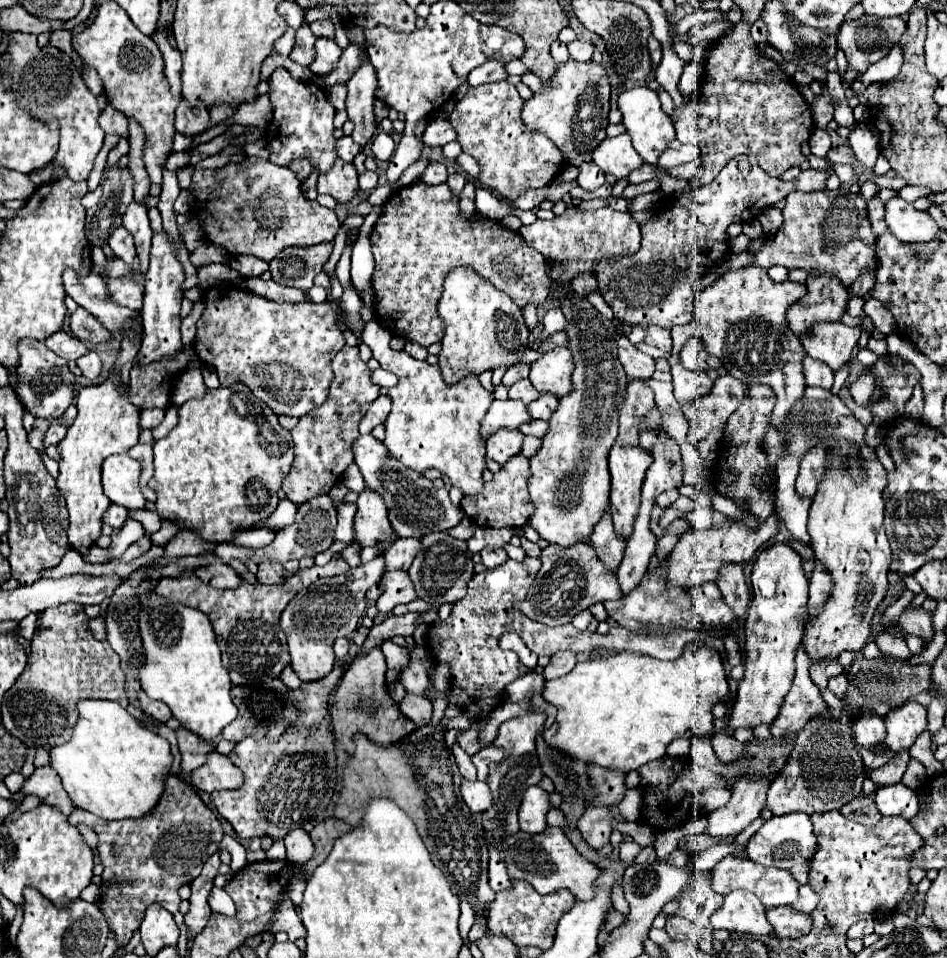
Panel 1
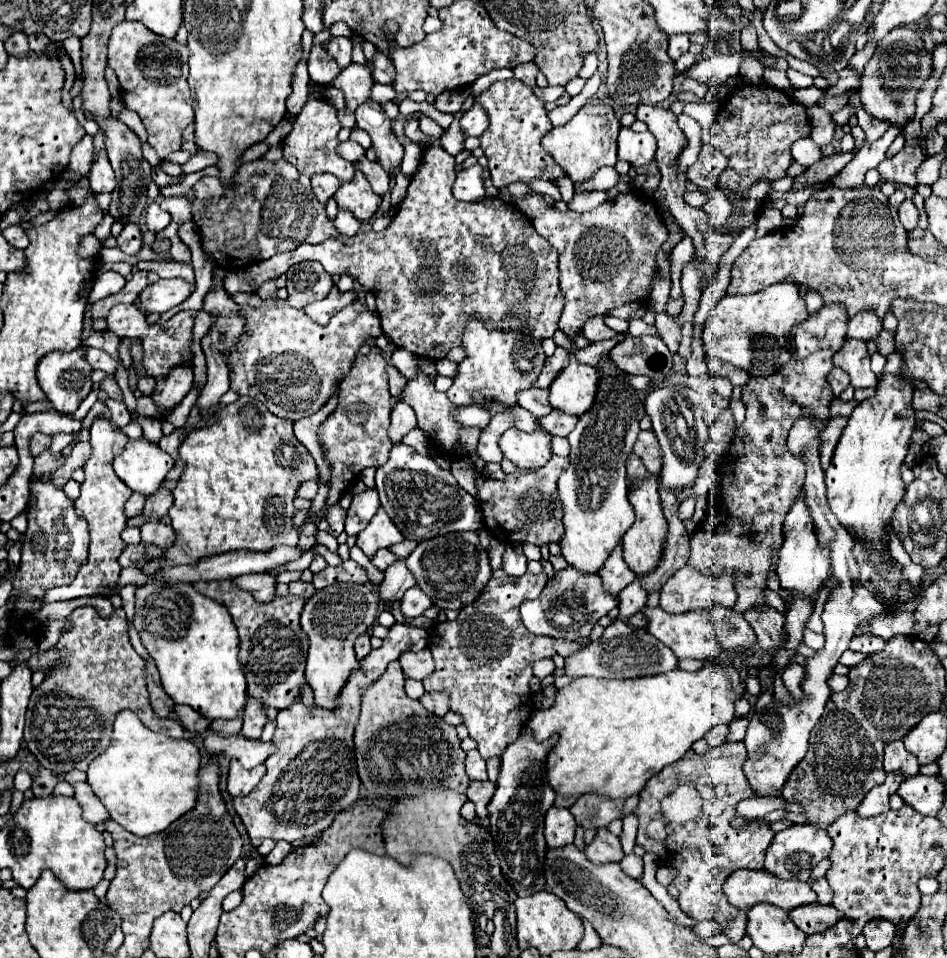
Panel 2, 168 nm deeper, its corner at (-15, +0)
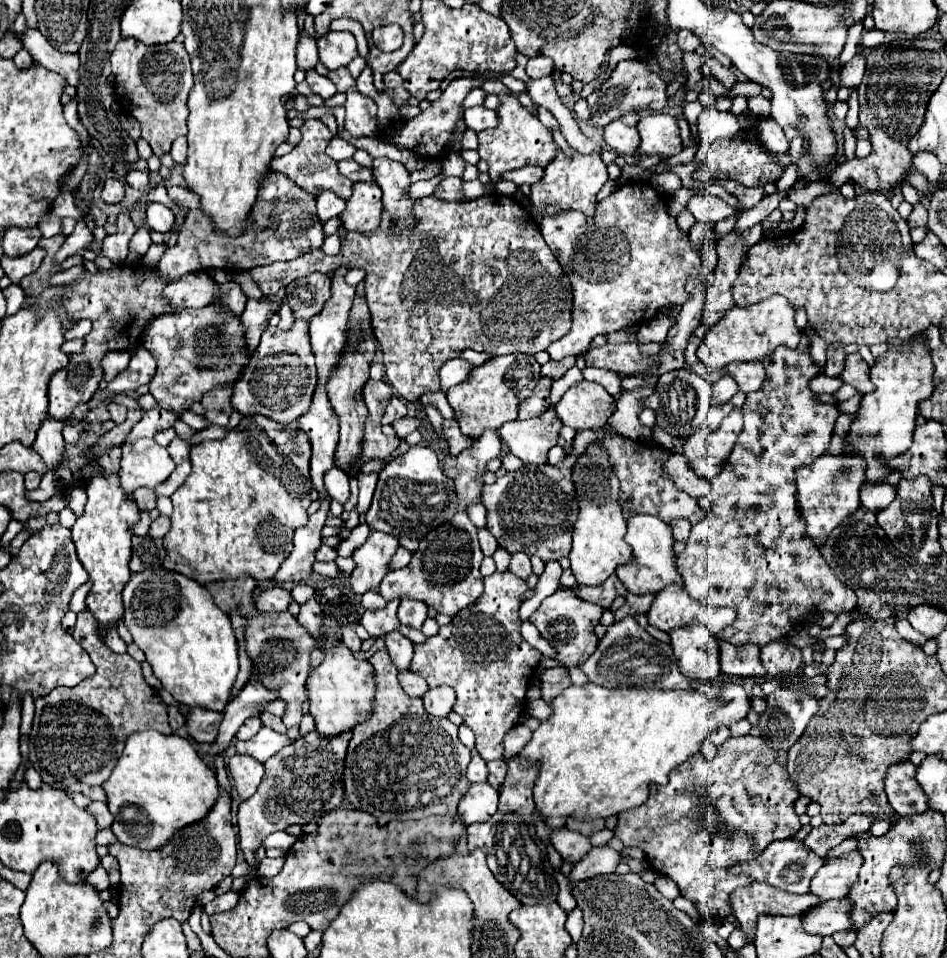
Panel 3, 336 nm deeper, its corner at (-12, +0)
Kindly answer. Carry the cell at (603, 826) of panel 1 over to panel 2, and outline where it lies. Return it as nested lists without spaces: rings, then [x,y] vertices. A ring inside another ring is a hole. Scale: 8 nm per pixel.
[[[598,829],[596,839],[586,845],[586,857],[588,861],[592,861],[594,865],[604,865],[604,863],[620,863],[624,853],[622,853],[622,845],[620,839],[616,835],[612,835],[608,829]]]

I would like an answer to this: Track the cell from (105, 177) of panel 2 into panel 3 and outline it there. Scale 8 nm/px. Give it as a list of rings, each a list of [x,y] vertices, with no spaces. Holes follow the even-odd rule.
[[[109,177],[109,179],[105,179],[103,181],[103,189],[101,189],[101,199],[105,201],[105,203],[119,203],[121,199],[125,197],[125,189],[123,189],[123,183],[121,181],[117,181],[117,179],[113,179],[113,177]]]

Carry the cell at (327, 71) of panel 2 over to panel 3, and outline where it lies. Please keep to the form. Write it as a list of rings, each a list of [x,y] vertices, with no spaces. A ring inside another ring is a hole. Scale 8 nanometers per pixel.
[[[309,69],[309,71],[307,71],[307,83],[311,85],[311,91],[313,91],[313,93],[317,93],[317,95],[321,95],[323,99],[333,97],[333,95],[337,93],[335,85],[333,85],[327,77],[319,75],[315,69]]]

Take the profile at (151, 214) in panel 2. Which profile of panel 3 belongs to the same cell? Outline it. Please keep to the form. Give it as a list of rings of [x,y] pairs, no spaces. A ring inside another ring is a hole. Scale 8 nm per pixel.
[[[161,203],[147,205],[147,225],[153,231],[167,233],[173,229],[173,223],[175,223],[175,215],[165,205],[161,205]]]

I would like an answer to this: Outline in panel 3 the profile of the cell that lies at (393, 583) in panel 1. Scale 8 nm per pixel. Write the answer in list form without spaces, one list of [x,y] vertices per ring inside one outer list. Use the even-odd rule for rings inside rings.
[[[401,599],[397,615],[403,625],[411,625],[411,627],[419,629],[423,625],[423,621],[427,619],[427,605],[417,599]]]

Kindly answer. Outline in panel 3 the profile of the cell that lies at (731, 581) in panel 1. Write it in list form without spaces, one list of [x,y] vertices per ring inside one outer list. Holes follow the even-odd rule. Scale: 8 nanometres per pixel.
[[[787,639],[769,641],[761,645],[761,663],[771,677],[795,673],[801,665],[801,651],[797,647],[789,647]]]

